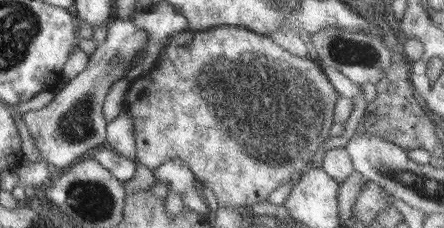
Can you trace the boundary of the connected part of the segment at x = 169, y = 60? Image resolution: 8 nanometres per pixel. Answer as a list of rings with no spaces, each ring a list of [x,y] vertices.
[[[221,25],[204,31],[187,30],[170,34],[160,50],[157,64],[146,75],[136,78],[130,82],[130,87],[124,94],[123,102],[126,111],[130,114],[134,124],[134,135],[136,140],[136,160],[149,169],[157,168],[159,165],[173,159],[181,159],[194,171],[195,178],[201,184],[211,188],[217,199],[219,207],[243,207],[268,203],[271,194],[275,190],[283,190],[287,182],[296,182],[296,178],[303,178],[304,174],[313,166],[315,154],[331,142],[331,128],[335,122],[339,122],[339,102],[343,102],[343,95],[335,88],[319,60],[303,58],[291,54],[290,51],[277,45],[267,35],[257,34],[247,27]]]

